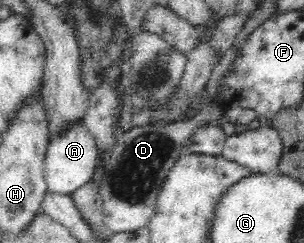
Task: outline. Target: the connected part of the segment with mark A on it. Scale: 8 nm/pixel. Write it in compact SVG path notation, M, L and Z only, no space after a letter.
M81 118L73 120L49 138L43 166L46 188L53 193L70 194L91 181L97 163L98 151L94 137L87 131Z

